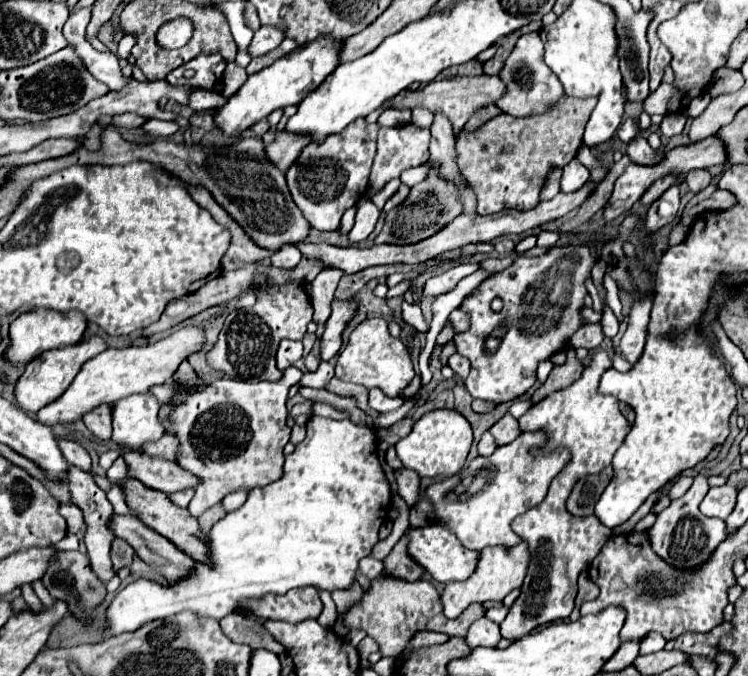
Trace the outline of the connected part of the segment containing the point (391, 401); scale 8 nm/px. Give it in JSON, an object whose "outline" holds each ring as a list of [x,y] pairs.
{"outline":[[[372,388],[370,390],[370,408],[378,410],[378,412],[392,412],[392,410],[398,410],[400,406],[404,404],[404,398],[398,396],[398,398],[390,398],[386,396],[384,392],[380,392],[380,388]]]}

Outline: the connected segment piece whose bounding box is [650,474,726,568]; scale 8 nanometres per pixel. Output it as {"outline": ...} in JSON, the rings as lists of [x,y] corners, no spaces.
{"outline":[[[698,474],[694,476],[694,484],[690,490],[680,498],[672,500],[672,504],[662,510],[652,526],[650,532],[650,542],[656,554],[660,554],[666,562],[670,562],[676,568],[696,568],[702,562],[708,560],[708,556],[714,552],[714,548],[726,538],[726,524],[720,518],[706,518],[698,506],[702,498],[708,492],[708,482],[706,476]]]}

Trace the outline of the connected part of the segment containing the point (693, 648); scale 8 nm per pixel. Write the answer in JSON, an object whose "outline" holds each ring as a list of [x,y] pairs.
{"outline":[[[724,622],[724,624],[720,624],[714,630],[704,632],[704,634],[686,632],[682,636],[678,636],[678,640],[672,640],[670,648],[712,658],[718,652],[718,640],[722,640],[722,636],[726,636],[730,632],[732,632],[732,622]]]}

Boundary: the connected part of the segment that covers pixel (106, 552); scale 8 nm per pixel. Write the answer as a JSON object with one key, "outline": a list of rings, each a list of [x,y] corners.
{"outline":[[[70,468],[68,488],[70,488],[70,494],[72,494],[72,502],[84,510],[84,518],[86,518],[86,526],[88,526],[84,540],[86,540],[90,564],[92,564],[96,576],[98,576],[100,580],[108,582],[108,580],[114,576],[114,572],[112,572],[112,562],[110,562],[110,544],[112,544],[112,540],[114,540],[114,534],[108,530],[110,516],[114,514],[112,504],[108,502],[106,492],[104,492],[102,488],[98,488],[98,484],[94,482],[94,474],[84,472],[84,470],[80,470],[80,468]]]}

